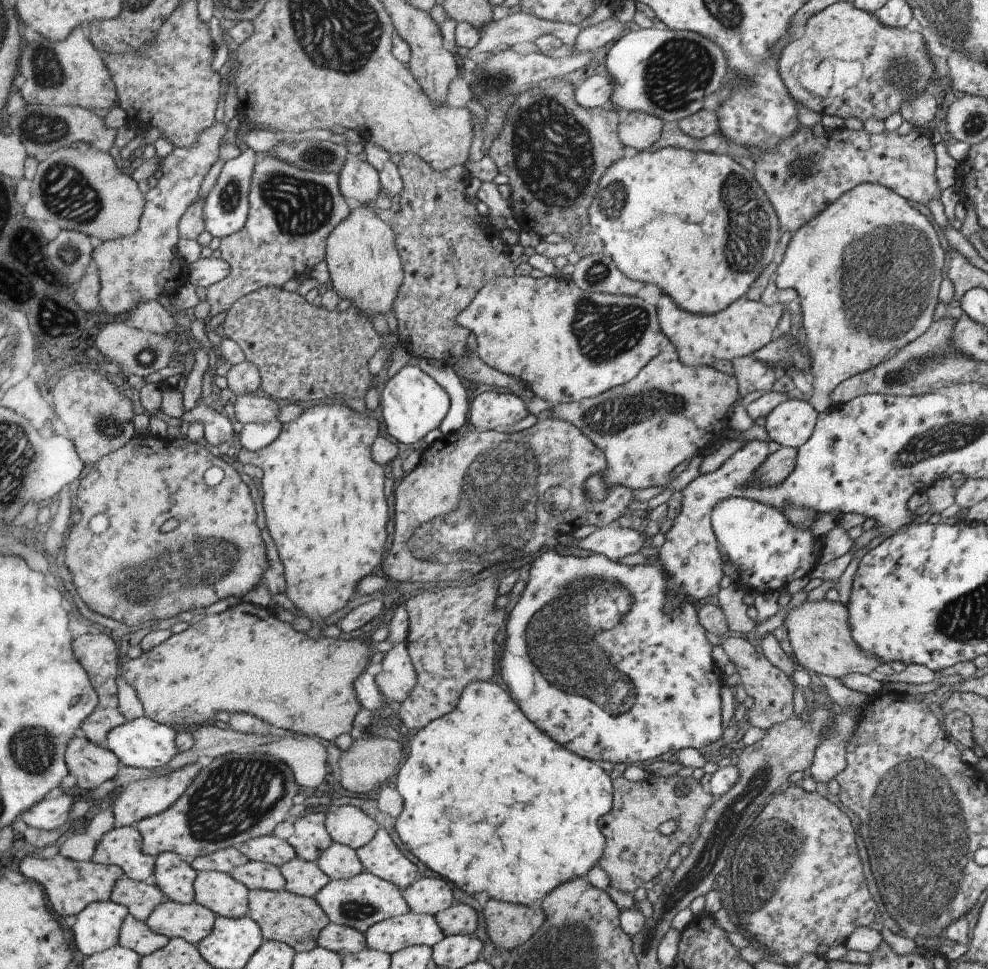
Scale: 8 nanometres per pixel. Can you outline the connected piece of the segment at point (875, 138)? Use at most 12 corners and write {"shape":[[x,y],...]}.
{"shape":[[863,129],[796,131],[752,175],[782,231],[880,184],[940,195],[934,145]]}

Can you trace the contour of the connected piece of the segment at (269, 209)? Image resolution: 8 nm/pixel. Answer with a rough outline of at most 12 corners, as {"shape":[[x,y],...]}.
{"shape":[[259,155],[211,316],[326,260],[340,174]]}

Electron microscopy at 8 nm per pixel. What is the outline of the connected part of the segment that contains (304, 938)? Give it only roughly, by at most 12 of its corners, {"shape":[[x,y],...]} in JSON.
{"shape":[[252,889],[249,916],[264,938],[298,953],[330,923],[316,899]]}

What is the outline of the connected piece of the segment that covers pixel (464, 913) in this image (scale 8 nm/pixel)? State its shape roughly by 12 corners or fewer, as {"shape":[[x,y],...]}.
{"shape":[[455,903],[436,914],[449,936],[473,934],[479,916]]}

